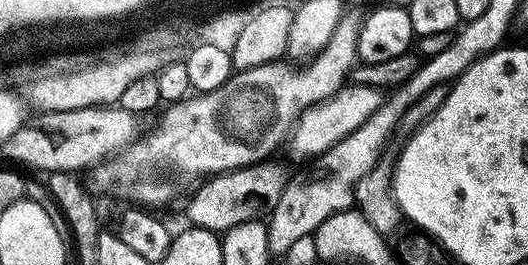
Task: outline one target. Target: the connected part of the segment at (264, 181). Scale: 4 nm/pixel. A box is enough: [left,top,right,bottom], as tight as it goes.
[189,159,291,235]

